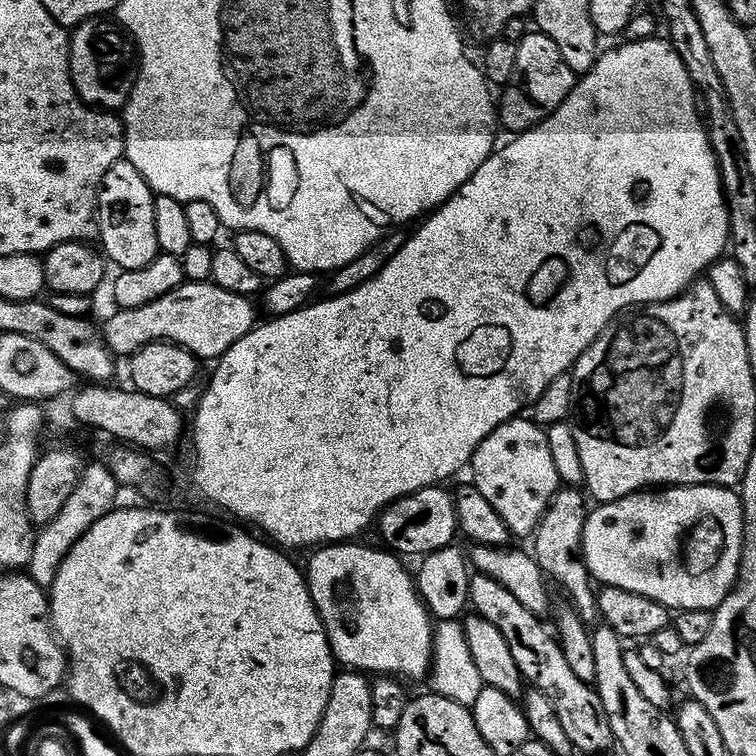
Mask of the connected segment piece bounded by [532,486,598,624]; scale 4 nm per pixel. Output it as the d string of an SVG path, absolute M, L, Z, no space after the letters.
M566 486L559 489L552 497L539 526L533 533L534 549L532 549L532 552L541 571L551 579L553 576L568 594L571 607L583 618L586 624L592 624L597 621L598 610L596 592L594 588L590 588L592 580L588 575L588 568L583 562L583 557L580 555L581 532L586 507L584 508L585 497L582 492L581 494L579 492L581 492L579 489Z

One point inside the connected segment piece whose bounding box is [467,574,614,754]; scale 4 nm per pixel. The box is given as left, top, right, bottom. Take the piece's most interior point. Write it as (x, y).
(536, 651)

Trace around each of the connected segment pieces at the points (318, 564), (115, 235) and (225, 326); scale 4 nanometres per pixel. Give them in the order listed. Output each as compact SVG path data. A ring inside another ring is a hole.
M341 542L317 547L313 551L316 553L308 560L308 568L306 564L310 598L324 624L335 663L344 664L340 666L363 674L387 674L405 681L423 681L432 662L434 624L428 608L417 592L413 573L404 569L405 561L399 555L383 547L367 548L364 544L356 543L360 542Z
M116 160L100 180L100 189L96 192L96 230L99 247L111 263L113 260L117 264L117 269L146 266L160 252L158 238L154 234L154 193L129 160Z
M189 280L162 294L162 298L146 302L146 306L116 308L113 316L105 322L104 328L102 324L104 344L116 358L132 356L142 346L159 340L182 346L197 358L219 358L227 348L234 346L234 342L238 342L238 338L256 327L258 308L252 303L249 297L222 290L222 286L207 280Z

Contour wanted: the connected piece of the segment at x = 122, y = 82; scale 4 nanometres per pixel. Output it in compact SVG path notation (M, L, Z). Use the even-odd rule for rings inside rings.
M93 18L83 20L70 32L68 65L72 71L72 85L85 104L101 110L120 110L127 104L138 75L138 52L127 31L115 19Z

